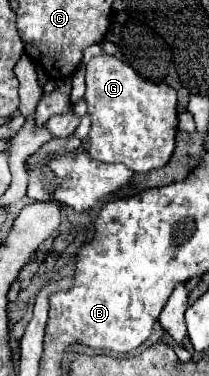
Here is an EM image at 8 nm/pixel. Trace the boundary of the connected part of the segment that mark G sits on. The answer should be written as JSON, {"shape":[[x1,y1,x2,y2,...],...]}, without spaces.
{"shape":[[100,54,86,64,88,116,92,120,88,132,86,154,106,164,124,164,132,172,150,172,166,166,174,154,178,134,176,90,140,78,128,64,114,54]]}

